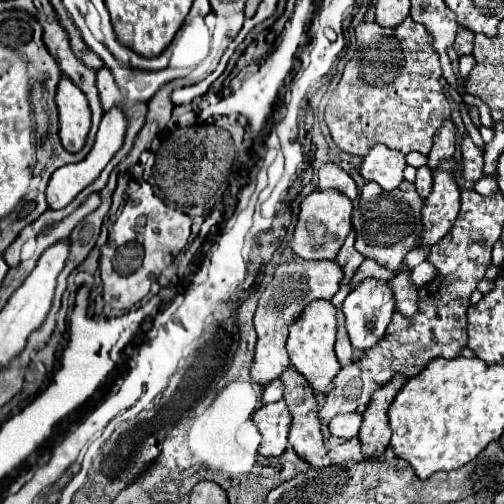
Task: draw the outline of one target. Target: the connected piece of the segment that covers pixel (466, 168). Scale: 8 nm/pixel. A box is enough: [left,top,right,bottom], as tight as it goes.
[461,137,483,181]

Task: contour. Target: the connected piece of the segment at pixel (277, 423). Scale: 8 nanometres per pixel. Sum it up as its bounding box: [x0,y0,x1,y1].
[253,401,291,457]

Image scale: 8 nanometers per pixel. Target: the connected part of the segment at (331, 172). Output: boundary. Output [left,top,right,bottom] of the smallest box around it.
[319,163,357,199]

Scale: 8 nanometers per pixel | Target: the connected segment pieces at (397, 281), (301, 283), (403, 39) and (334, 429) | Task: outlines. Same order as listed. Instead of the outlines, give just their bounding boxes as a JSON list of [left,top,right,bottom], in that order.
[[353,181,425,317],[251,257,343,387],[325,17,449,157],[329,411,361,439]]

